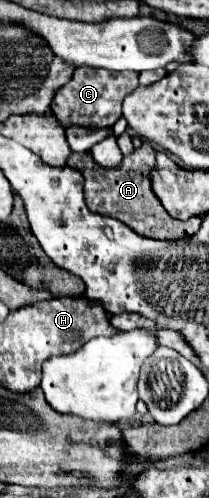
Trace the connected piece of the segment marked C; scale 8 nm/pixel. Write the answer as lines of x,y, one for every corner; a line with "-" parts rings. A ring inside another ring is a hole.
80,67
72,79
56,93
52,101
52,113
64,129
78,125
98,129
102,125
114,125
122,117
122,99
138,87
138,73
110,73
106,69

